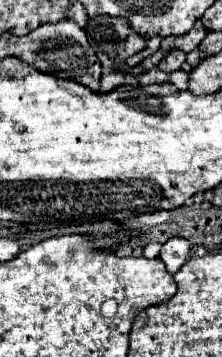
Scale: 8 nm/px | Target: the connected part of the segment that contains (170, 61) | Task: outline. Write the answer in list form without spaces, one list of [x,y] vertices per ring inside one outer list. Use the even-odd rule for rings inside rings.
[[[169,51],[167,57],[159,63],[159,69],[165,73],[173,73],[177,69],[181,69],[181,65],[185,63],[185,53],[183,51]]]

